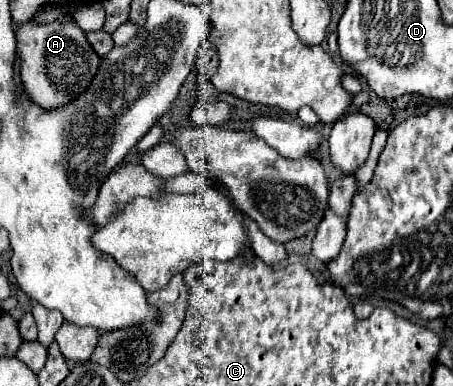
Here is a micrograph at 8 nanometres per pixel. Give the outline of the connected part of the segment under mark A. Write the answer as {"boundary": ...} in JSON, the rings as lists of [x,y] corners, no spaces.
{"boundary":[[[27,21],[23,25],[17,27],[17,55],[21,59],[21,81],[25,91],[29,93],[29,97],[41,105],[41,107],[61,107],[65,103],[69,103],[75,95],[83,93],[91,79],[97,73],[99,61],[101,57],[93,51],[93,47],[89,45],[85,33],[75,25],[75,21],[67,21],[67,23],[35,23],[35,21]]]}

